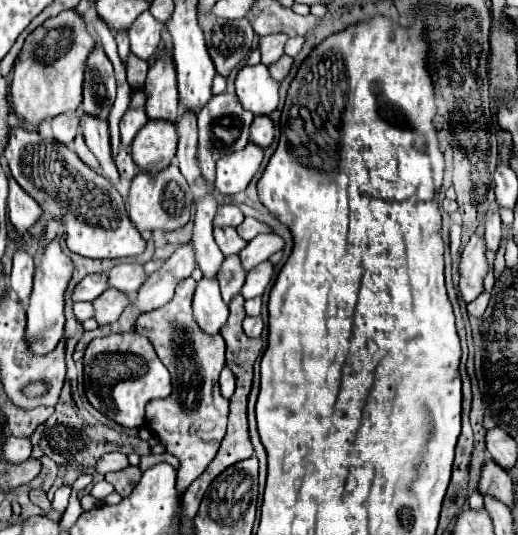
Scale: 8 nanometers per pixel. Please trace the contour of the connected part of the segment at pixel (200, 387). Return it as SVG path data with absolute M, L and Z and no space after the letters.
M192 277L184 279L176 287L176 295L170 303L156 311L148 311L136 319L136 331L146 335L160 361L168 367L172 375L172 393L166 399L152 399L146 407L146 425L150 431L156 431L160 445L166 447L168 453L178 457L178 495L186 491L186 487L204 473L208 463L214 459L220 441L226 433L228 419L228 399L220 395L218 375L224 367L224 339L222 335L204 335L194 317L192 317L192 295L196 289L196 281Z

